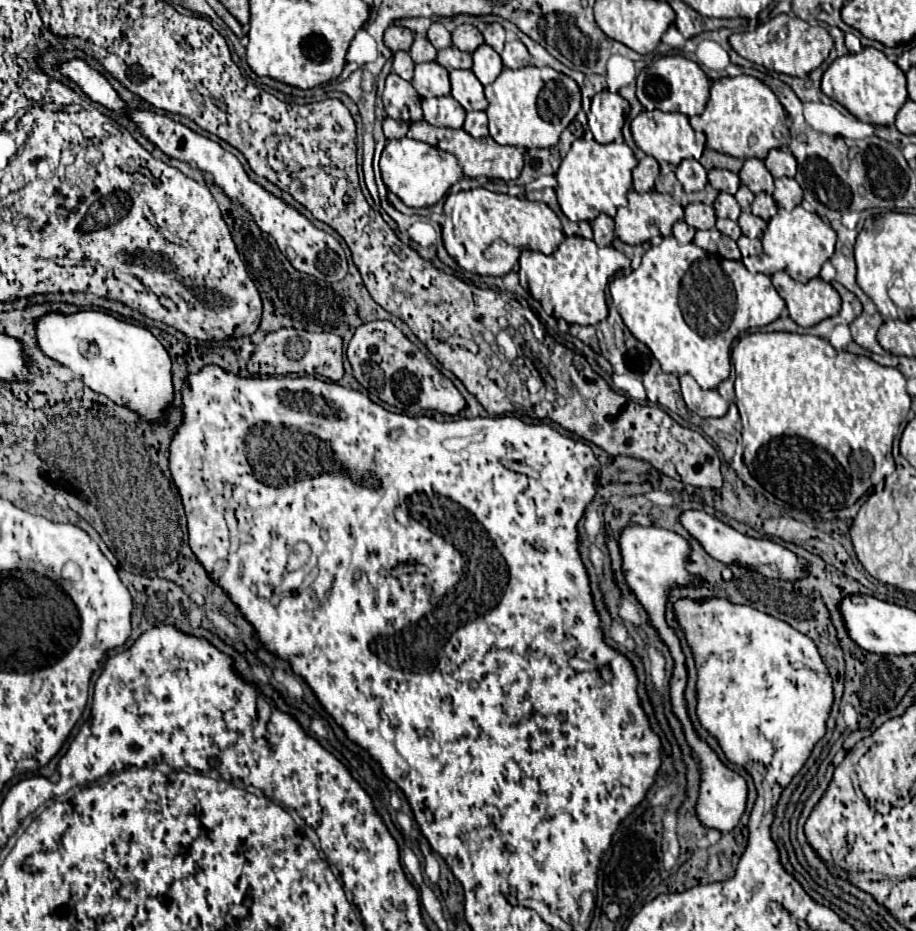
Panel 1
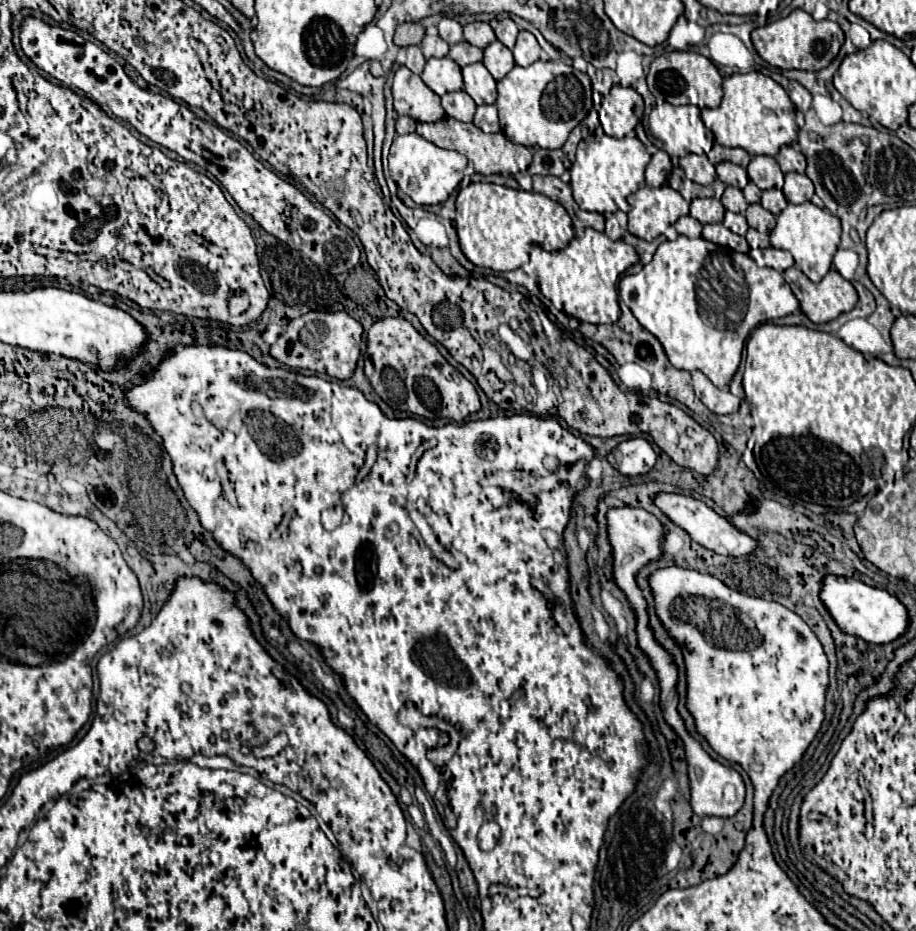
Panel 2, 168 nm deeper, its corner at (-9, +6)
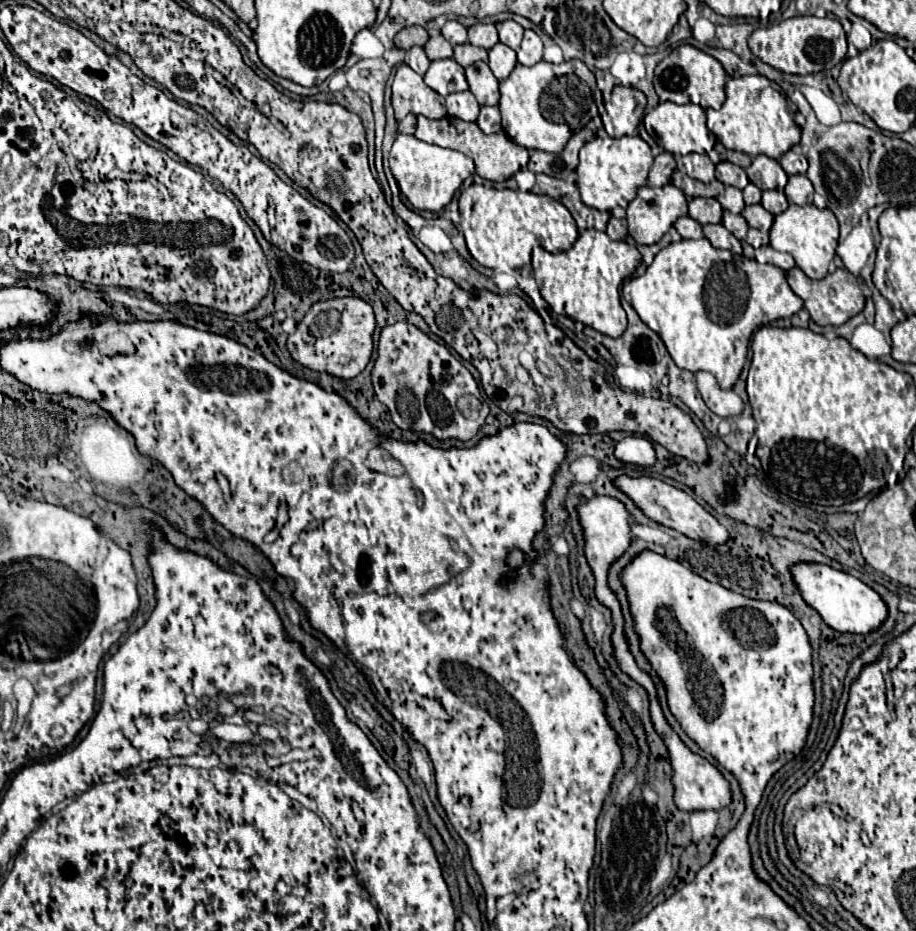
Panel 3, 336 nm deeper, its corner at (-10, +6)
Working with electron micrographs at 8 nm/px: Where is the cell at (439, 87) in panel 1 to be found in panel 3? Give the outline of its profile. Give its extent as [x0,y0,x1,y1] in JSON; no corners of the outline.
[424,60,468,96]

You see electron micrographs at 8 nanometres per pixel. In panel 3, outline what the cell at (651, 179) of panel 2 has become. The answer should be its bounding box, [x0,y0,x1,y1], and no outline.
[648,152,676,186]

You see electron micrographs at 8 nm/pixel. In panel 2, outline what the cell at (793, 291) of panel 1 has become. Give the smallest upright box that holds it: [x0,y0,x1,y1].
[783,268,857,324]

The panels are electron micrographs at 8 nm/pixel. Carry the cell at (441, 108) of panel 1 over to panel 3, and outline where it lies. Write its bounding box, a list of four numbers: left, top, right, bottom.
[446,92,480,122]

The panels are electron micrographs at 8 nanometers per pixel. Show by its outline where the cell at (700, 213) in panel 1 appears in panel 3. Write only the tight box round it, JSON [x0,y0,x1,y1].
[688,198,722,224]

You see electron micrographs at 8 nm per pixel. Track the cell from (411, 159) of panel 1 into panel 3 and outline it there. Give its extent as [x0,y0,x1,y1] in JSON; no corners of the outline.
[390,134,474,212]

